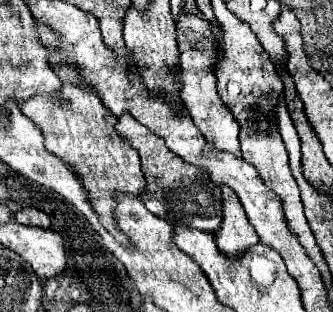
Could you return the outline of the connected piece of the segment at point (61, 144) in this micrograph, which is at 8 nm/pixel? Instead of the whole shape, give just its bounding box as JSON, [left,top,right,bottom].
[20,84,146,244]

